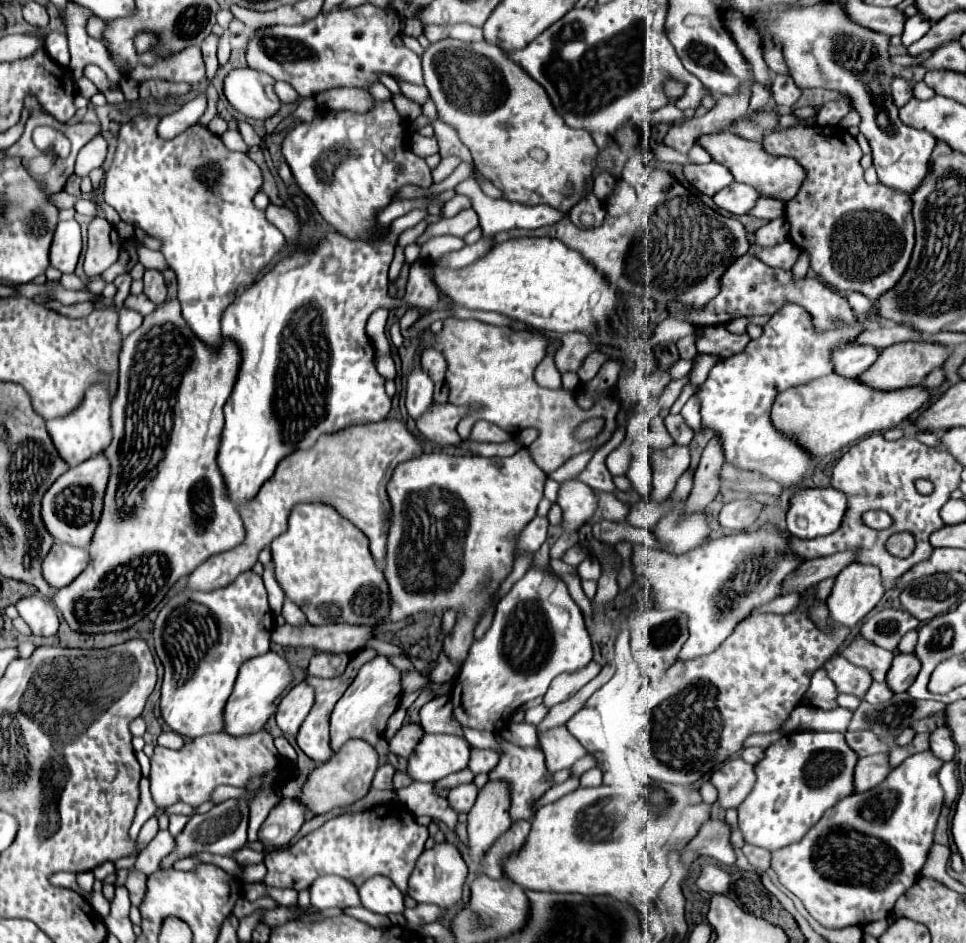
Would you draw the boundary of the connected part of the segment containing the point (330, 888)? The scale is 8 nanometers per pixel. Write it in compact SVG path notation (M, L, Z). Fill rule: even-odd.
M339 876L317 878L311 884L309 892L311 892L311 904L319 910L333 908L333 906L339 906L339 908L361 906L357 888L351 882L347 882L345 878L339 878Z

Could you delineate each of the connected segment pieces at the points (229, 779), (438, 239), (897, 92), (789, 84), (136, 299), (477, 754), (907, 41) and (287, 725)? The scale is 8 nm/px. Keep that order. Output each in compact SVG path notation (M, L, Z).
M259 730L241 738L233 738L227 732L205 734L187 742L181 750L155 746L149 772L151 798L157 808L167 808L177 802L199 806L209 800L209 794L215 786L231 784L243 788L251 776L275 768L275 762L279 762L279 752L273 744L273 736L267 730Z
M435 236L435 238L427 240L421 246L421 258L423 260L435 260L435 258L443 256L445 252L455 252L455 250L461 250L463 246L465 246L463 238L457 238L457 236Z
M895 78L893 80L893 84L891 84L891 100L893 100L893 104L897 106L897 108L901 108L903 104L907 104L909 100L911 100L911 88L909 88L909 84L907 84L907 80L903 80L903 78Z
M775 76L771 90L773 90L773 98L775 98L777 106L791 108L797 102L797 98L801 96L801 90L795 86L791 76Z
M129 294L129 296L125 298L123 306L125 306L125 308L129 306L131 310L135 310L135 312L139 312L139 314L143 314L143 316L147 316L147 314L151 314L151 312L155 310L155 304L153 304L145 294L139 294L139 296Z
M471 748L471 760L469 760L469 768L473 770L473 774L479 772L489 772L499 762L499 754L493 750L479 750L479 748Z
M919 14L909 16L909 18L905 20L905 28L903 28L903 34L901 34L903 46L911 46L911 44L917 42L919 38L923 38L923 36L927 34L929 26L931 26L931 24L929 24L923 16L919 16Z
M307 682L293 686L277 706L277 726L283 730L283 734L297 734L311 706L313 706L313 688Z

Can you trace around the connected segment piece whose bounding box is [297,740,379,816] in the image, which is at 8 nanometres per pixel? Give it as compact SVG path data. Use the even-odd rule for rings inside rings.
M351 740L337 754L333 754L331 760L323 762L319 768L307 774L307 780L303 784L303 790L297 802L301 802L305 812L313 812L315 816L325 814L339 806L349 806L369 792L377 766L379 764L377 764L375 748L367 746L367 742L363 740Z

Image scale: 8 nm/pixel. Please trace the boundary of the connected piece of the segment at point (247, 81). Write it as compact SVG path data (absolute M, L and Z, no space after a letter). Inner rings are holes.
M237 68L231 70L225 78L223 90L237 112L247 118L265 122L273 118L281 108L281 100L275 94L273 84L275 80L269 74L251 68Z

